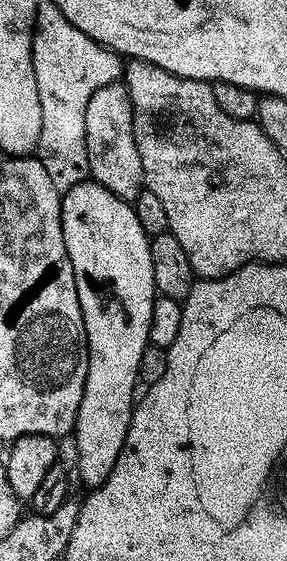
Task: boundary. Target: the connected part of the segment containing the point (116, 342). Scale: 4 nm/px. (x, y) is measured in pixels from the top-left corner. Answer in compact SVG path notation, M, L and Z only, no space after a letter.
M95 181L79 183L61 194L60 220L66 253L70 257L70 265L74 265L78 305L82 309L88 338L88 376L82 405L78 405L74 440L76 455L80 458L80 479L85 483L85 488L95 489L103 485L106 477L110 477L118 461L118 453L122 453L122 445L132 420L134 396L137 394L136 374L144 359L144 347L149 346L150 309L157 296L154 265L150 261L152 245L150 236L144 232L142 225L138 225L135 206L127 199L114 197L110 189Z

